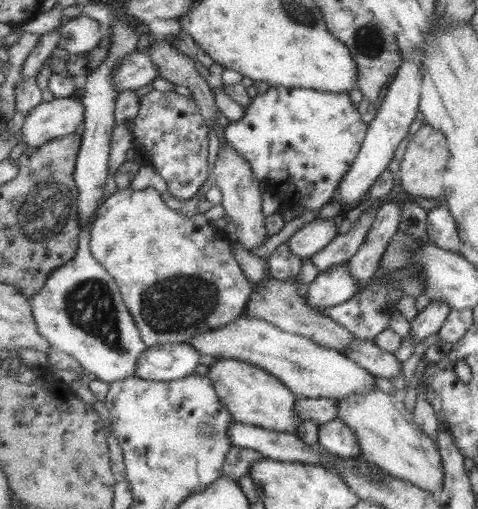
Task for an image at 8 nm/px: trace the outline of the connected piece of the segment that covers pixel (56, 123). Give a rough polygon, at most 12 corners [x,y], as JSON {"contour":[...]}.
{"contour":[[74,96],[42,100],[18,141],[29,149],[75,133],[84,104]]}

